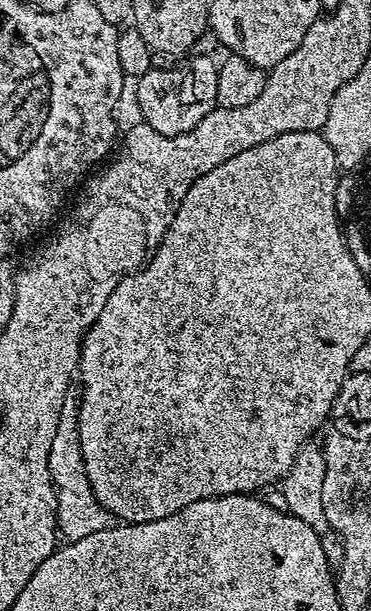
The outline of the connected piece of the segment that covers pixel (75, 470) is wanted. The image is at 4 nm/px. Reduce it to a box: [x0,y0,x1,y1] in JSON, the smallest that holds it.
[47,395,115,542]

